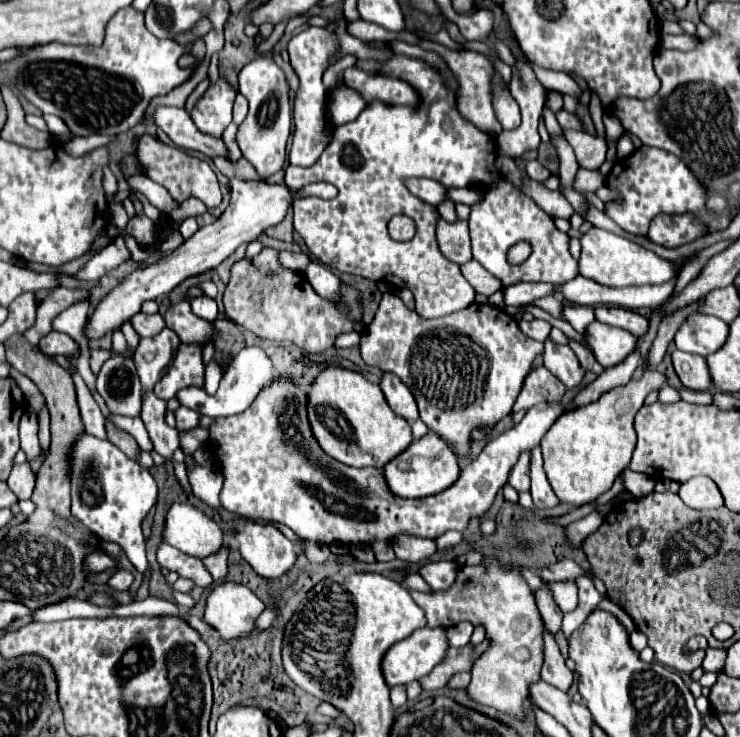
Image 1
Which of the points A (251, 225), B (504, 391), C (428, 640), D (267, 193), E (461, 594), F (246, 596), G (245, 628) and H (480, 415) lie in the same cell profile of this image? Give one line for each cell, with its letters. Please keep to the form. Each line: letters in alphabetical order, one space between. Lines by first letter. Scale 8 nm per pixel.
A D
B H
C
E
F G

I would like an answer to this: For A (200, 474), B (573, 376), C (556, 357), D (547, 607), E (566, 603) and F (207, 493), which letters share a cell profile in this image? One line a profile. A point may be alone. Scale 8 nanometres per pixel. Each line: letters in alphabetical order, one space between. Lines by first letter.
A F
B C
D
E

